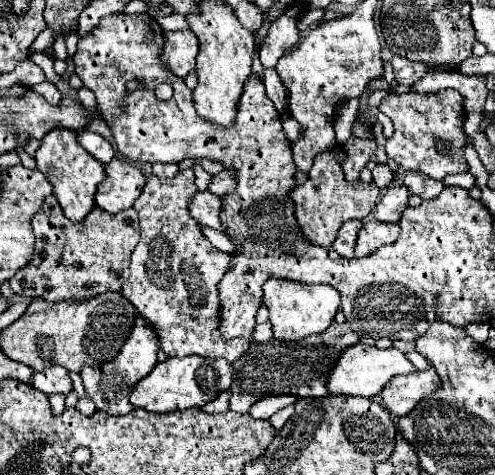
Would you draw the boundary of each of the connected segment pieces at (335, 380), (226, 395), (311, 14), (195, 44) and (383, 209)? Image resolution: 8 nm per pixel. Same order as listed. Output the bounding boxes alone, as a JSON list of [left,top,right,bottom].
[[327,343,417,397],[201,391,231,414],[297,9,325,32],[161,29,199,77],[373,185,409,223]]

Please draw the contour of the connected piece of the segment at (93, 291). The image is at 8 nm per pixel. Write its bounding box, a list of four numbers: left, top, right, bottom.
[9,195,139,301]

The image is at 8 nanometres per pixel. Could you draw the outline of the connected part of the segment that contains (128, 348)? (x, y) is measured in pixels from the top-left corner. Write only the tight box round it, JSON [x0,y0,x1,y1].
[81,317,159,415]

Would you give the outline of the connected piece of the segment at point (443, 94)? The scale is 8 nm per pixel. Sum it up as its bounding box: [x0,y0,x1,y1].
[379,89,469,179]

